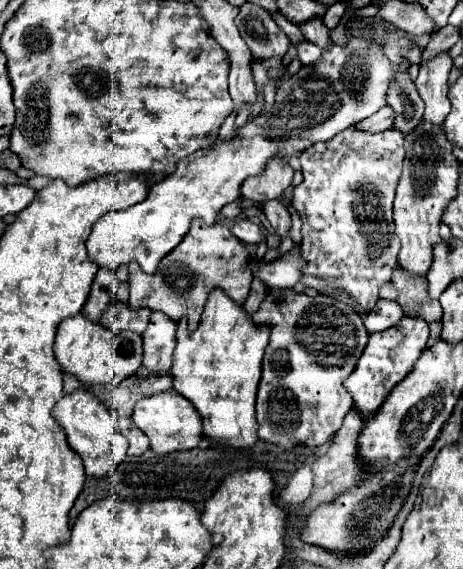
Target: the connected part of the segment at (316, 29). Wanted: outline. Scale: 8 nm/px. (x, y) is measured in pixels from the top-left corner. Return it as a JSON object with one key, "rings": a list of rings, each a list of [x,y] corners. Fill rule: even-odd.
{"rings":[[[312,16],[310,20],[306,20],[306,22],[298,24],[298,26],[300,26],[302,34],[306,36],[306,40],[318,44],[320,48],[326,48],[326,44],[330,44],[330,36],[328,36],[330,32],[324,26],[324,22],[322,22],[320,16]]]}

